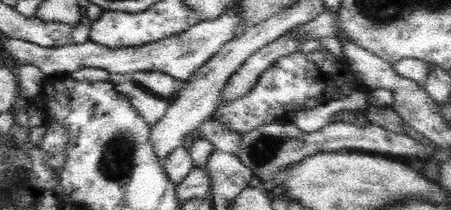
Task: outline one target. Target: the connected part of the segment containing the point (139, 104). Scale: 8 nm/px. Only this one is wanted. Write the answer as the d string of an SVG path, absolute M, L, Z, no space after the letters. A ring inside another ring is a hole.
M111 75L110 77L73 77L77 81L105 81L109 80L113 82L115 89L121 94L129 98L129 103L133 105L133 108L143 117L143 120L152 127L159 121L159 119L165 116L167 109L172 104L171 99L163 99L153 96L152 93L145 91L142 87L139 87L133 80L131 75Z

